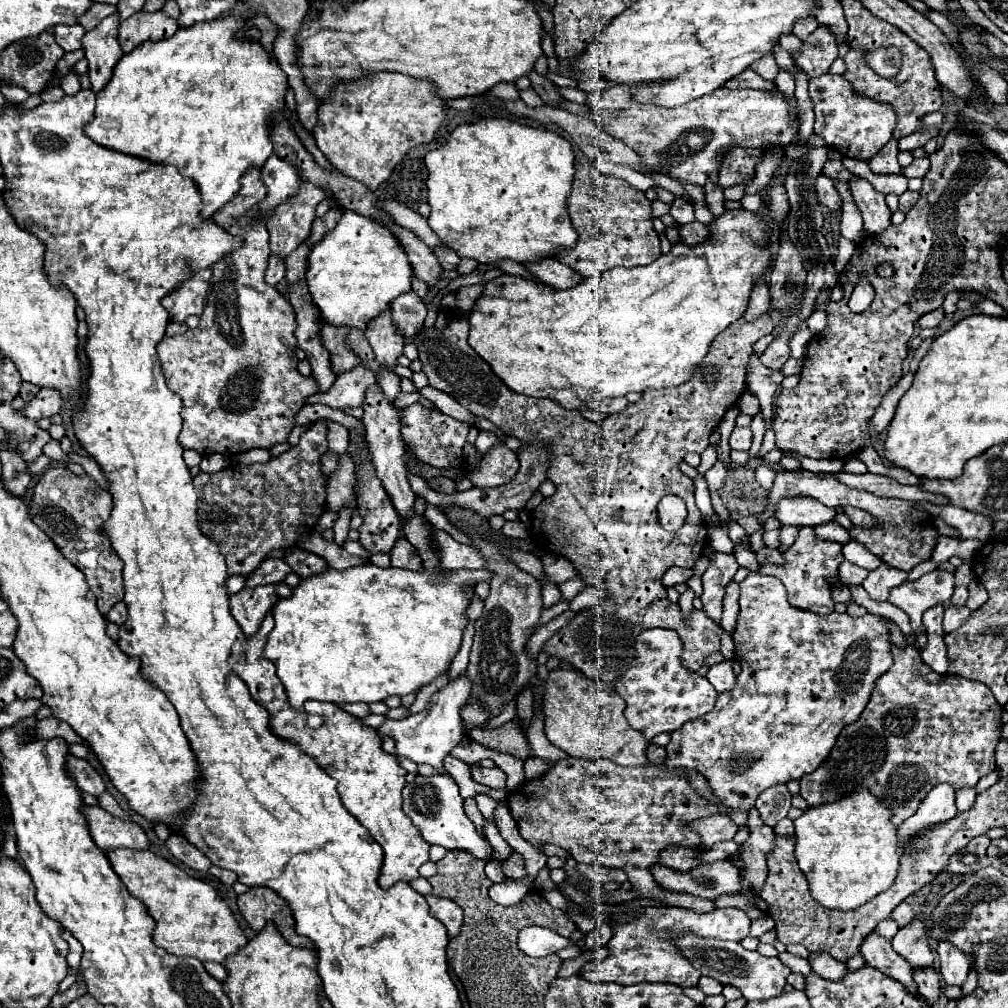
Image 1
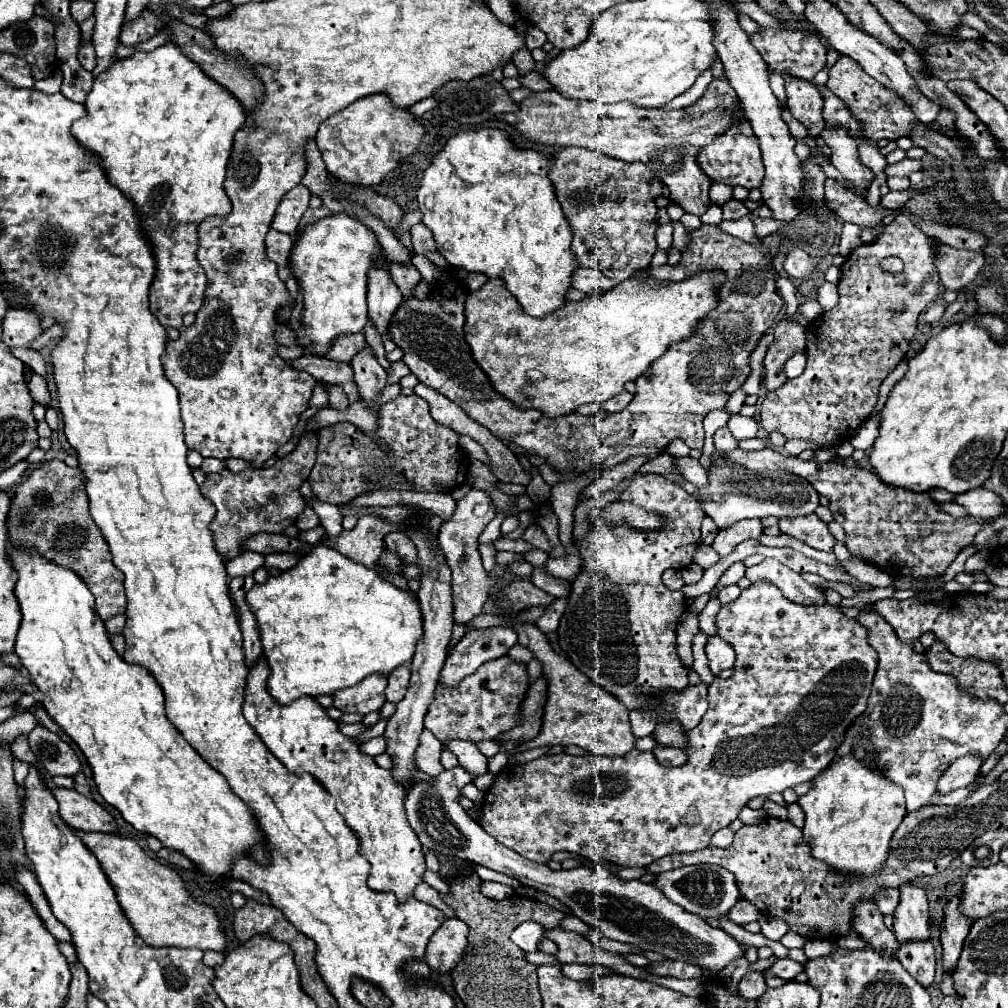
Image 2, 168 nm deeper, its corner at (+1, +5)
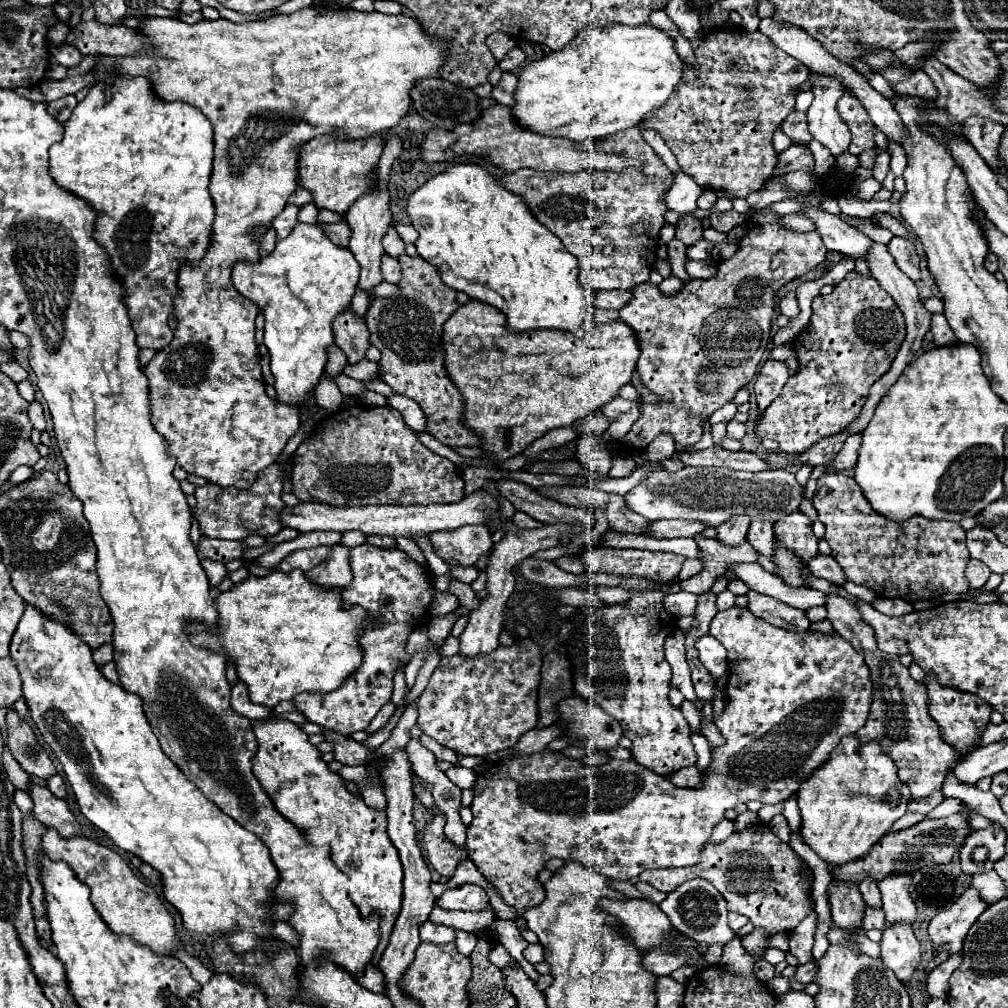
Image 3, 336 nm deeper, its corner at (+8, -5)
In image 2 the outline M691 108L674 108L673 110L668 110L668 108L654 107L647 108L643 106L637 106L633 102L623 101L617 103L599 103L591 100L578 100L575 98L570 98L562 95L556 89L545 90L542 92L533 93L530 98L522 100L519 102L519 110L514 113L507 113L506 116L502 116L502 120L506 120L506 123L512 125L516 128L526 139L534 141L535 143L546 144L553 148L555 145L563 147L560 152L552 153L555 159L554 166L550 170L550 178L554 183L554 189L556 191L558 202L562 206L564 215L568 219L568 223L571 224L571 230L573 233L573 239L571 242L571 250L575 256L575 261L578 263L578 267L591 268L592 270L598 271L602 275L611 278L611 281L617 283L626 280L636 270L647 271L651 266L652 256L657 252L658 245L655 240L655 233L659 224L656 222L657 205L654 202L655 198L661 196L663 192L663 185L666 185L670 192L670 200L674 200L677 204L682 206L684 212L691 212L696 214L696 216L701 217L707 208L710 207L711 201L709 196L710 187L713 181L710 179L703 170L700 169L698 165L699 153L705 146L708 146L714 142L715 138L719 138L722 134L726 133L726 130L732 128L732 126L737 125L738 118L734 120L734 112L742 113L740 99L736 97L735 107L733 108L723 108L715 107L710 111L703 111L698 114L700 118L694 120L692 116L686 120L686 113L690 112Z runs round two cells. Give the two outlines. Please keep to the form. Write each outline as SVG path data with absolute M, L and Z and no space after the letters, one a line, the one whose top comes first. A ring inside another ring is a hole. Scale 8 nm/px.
M556 89L545 90L533 93L530 98L519 102L519 110L514 113L507 113L502 116L502 120L516 128L526 139L535 143L546 144L553 148L555 145L561 147L582 147L593 150L598 154L611 156L623 162L640 162L654 172L659 181L666 185L670 192L670 200L674 200L682 206L684 212L691 212L701 217L707 208L710 207L711 201L709 196L710 187L713 181L710 179L698 165L699 153L705 146L714 142L715 138L719 138L726 130L737 125L738 118L734 120L734 112L742 113L740 99L736 97L735 107L723 108L715 107L710 111L703 111L698 114L700 118L694 120L692 116L686 120L686 113L691 108L668 108L654 107L647 108L637 106L633 102L623 101L617 103L599 103L591 100L578 100L562 95Z
M563 147L560 152L552 155L555 164L549 175L554 183L558 202L571 224L571 250L578 267L596 270L617 283L632 276L636 270L647 271L651 266L652 256L659 250L655 240L659 224L656 222L657 205L654 200L661 196L663 183L654 172L640 162L623 162L582 147Z

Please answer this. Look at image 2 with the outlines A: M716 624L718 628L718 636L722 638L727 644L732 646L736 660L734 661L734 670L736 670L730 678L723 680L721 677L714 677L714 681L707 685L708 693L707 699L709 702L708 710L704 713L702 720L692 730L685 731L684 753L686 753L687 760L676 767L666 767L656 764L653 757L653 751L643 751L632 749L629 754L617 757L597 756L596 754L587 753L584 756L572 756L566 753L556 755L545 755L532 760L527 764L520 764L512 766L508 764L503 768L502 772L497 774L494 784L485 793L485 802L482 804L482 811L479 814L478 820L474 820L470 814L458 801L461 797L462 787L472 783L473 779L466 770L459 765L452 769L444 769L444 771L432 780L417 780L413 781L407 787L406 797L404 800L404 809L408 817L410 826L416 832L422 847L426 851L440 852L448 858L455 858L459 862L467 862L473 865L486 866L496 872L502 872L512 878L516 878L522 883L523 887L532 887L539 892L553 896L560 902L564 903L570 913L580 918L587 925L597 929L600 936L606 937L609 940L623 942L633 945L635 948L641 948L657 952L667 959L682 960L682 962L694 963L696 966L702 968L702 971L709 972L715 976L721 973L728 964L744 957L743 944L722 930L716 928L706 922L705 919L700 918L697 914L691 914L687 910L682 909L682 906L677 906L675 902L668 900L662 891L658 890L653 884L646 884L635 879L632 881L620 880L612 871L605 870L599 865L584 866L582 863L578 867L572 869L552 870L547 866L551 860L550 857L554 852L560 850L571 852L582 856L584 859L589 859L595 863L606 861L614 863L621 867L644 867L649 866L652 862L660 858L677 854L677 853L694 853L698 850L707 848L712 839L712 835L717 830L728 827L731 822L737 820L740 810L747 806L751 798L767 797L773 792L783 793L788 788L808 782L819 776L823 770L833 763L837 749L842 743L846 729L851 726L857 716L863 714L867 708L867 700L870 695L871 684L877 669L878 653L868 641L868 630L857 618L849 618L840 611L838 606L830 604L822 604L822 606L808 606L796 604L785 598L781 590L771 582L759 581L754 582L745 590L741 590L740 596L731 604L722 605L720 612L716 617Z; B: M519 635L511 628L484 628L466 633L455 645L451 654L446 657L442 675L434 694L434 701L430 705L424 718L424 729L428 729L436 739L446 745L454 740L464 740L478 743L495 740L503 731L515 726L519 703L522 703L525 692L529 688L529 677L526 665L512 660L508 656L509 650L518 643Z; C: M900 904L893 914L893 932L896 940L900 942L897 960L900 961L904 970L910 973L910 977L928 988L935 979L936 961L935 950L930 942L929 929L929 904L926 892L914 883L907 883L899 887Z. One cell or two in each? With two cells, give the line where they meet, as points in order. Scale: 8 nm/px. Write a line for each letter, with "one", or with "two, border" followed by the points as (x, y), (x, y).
A: two, border (476, 821), (500, 843), (528, 859), (546, 864)
B: two, border (507, 655), (501, 655), (486, 661), (456, 687), (445, 688), (439, 685)
C: two, border (929, 941), (910, 941), (907, 944), (901, 945)

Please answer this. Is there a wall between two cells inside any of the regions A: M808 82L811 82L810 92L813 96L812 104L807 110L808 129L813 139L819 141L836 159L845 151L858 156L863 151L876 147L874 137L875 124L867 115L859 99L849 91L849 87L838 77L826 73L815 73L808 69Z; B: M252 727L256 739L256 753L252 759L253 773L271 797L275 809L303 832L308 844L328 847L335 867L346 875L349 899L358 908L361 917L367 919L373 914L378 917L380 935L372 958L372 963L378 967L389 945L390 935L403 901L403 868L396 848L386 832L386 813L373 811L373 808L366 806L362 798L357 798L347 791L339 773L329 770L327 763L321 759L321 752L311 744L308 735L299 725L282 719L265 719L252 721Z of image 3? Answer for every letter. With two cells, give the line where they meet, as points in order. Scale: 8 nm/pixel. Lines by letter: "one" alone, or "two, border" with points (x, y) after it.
A: two, border (848, 91), (835, 104), (836, 112), (850, 131), (851, 139), (847, 146), (848, 150)
B: one

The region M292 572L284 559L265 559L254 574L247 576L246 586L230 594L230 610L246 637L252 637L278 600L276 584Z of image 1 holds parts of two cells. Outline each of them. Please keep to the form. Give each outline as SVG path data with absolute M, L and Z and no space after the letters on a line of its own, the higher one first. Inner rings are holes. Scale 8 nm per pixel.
M265 559L259 564L254 574L247 576L246 587L255 588L262 585L279 584L292 572L284 559Z
M276 584L255 588L244 587L238 593L230 594L230 610L246 637L252 637L278 600Z

